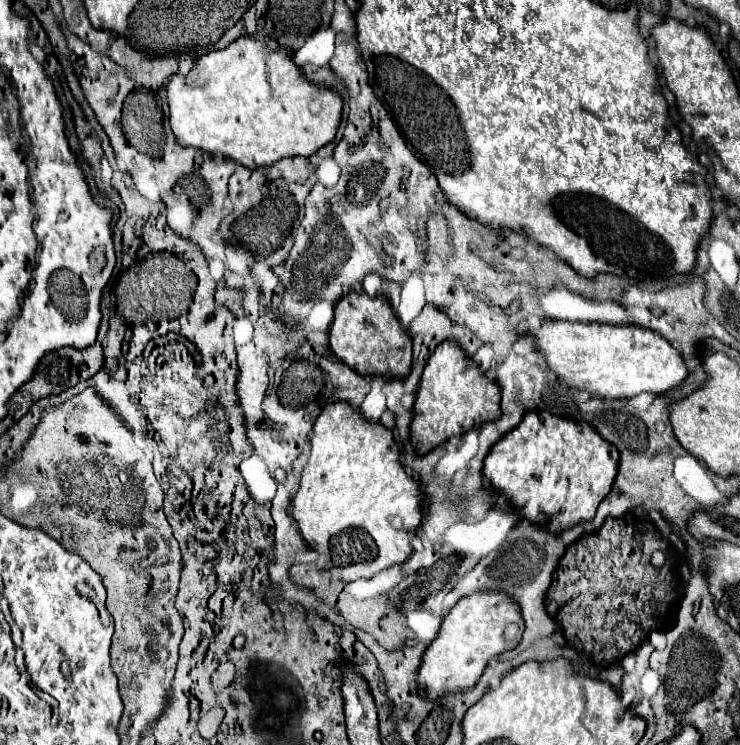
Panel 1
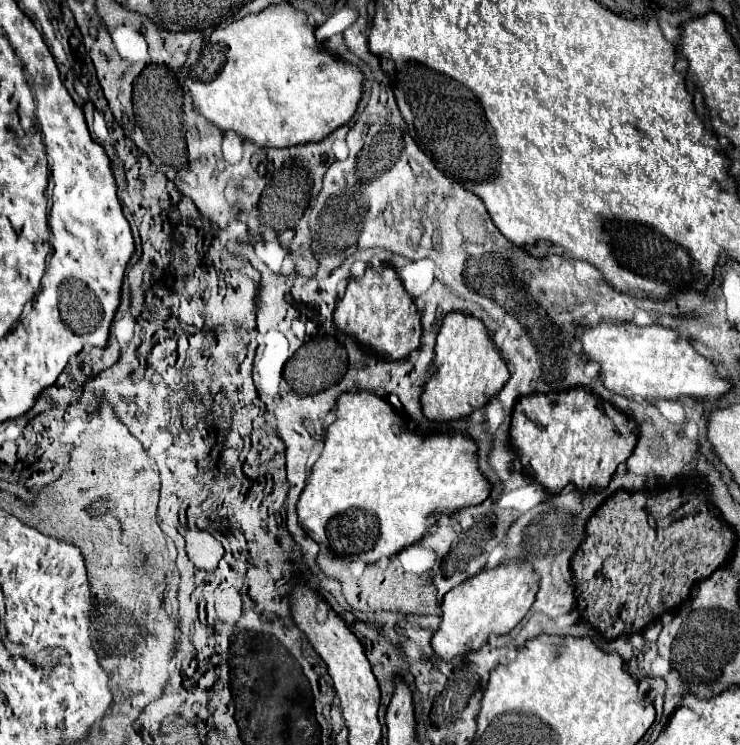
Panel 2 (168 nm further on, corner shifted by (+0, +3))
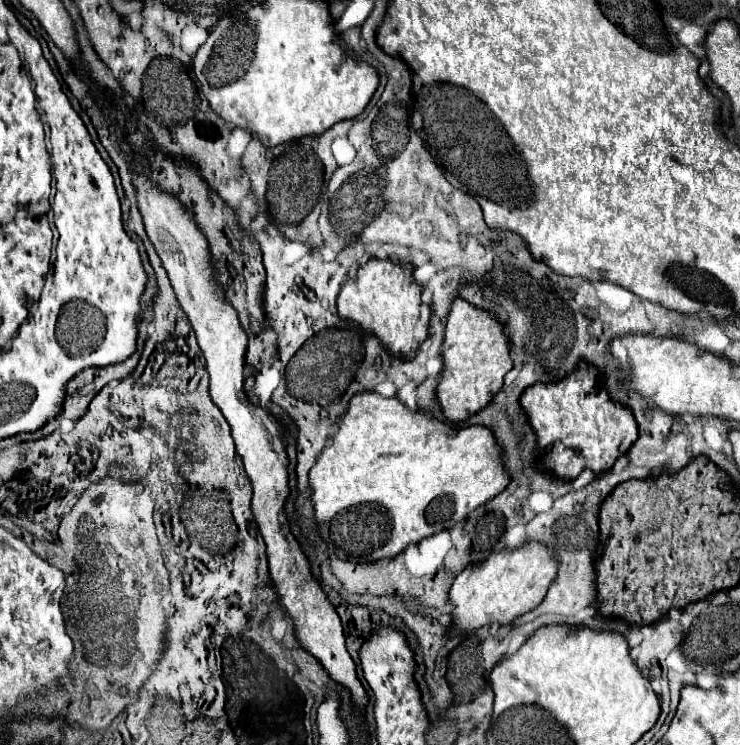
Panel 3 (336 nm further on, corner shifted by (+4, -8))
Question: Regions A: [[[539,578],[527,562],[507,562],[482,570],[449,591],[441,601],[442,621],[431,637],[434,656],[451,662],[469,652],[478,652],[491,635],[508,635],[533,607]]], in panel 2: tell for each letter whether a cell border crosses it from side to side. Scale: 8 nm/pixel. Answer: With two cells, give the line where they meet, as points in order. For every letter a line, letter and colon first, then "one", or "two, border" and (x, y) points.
A: one

